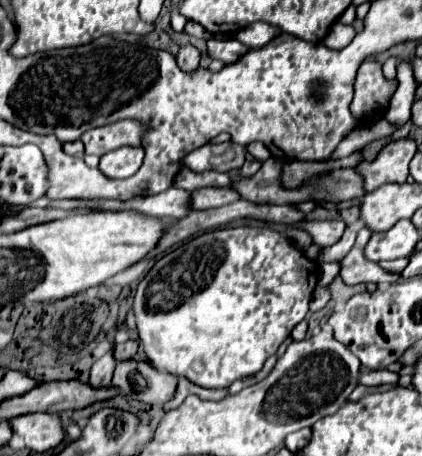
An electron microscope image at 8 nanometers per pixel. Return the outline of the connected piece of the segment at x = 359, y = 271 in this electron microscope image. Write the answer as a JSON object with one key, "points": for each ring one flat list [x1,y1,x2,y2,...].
{"points":[[362,228,357,235,356,241,350,253,340,261,340,277,346,285,356,285,356,283,394,283,400,279,400,275,384,273,378,263,370,263,364,259,364,247,370,239,372,231]]}

